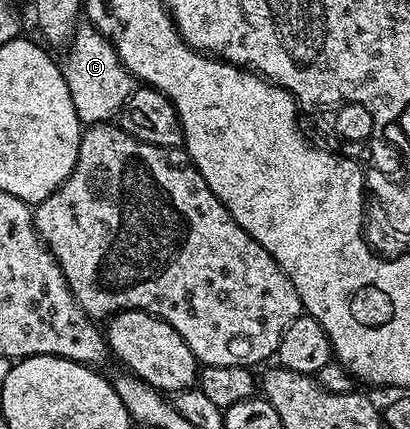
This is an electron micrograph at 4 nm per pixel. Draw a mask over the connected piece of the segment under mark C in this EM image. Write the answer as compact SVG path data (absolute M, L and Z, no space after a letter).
M84 24L71 38L66 53L68 55L62 58L64 79L70 88L70 100L74 100L74 108L81 123L95 124L115 119L124 107L124 102L132 95L134 79L111 42L91 24Z

